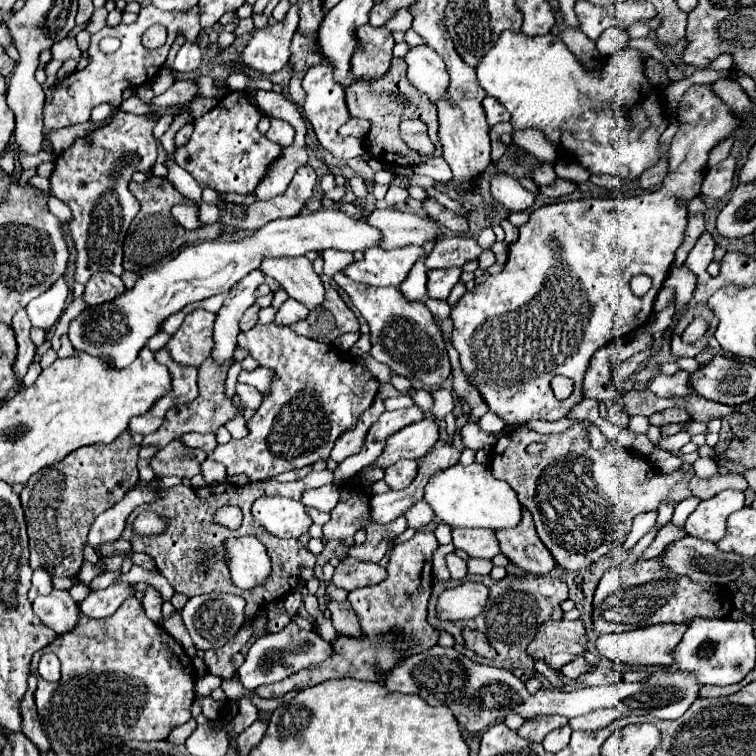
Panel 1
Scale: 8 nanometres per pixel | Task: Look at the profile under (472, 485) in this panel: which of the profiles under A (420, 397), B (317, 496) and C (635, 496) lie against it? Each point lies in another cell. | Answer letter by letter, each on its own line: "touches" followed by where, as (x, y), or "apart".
A: apart
B: apart
C: touches (507, 483)

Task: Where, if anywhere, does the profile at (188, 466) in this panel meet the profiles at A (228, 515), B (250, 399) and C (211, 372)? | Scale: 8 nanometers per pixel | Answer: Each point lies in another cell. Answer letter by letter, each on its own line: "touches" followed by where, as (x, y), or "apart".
A: apart
B: apart
C: touches (169, 442)

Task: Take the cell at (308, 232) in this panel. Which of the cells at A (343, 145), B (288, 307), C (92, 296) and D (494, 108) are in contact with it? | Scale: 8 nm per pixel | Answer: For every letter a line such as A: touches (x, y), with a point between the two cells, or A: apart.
A: apart
B: apart
C: touches (107, 302)
D: apart

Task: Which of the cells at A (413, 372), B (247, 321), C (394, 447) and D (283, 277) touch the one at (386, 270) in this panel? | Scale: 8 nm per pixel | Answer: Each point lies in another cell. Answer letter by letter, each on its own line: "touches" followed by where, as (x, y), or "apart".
A: touches (367, 283)
B: apart
C: apart
D: apart

